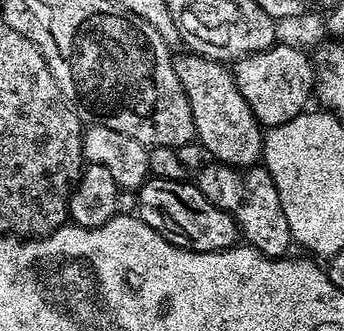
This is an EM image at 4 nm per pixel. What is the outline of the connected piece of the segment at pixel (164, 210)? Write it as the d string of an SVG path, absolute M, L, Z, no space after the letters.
M153 176L141 185L137 202L141 220L162 236L168 236L174 244L184 245L188 241L199 252L223 252L238 243L239 229L233 215L212 204L196 183Z

